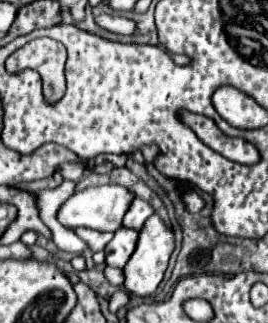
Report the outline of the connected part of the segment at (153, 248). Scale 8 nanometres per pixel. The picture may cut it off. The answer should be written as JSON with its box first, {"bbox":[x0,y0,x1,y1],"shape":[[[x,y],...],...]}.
{"bbox":[124,216,172,296],"shape":[[[150,216],[140,230],[134,254],[124,266],[124,288],[136,296],[154,294],[162,282],[172,250],[172,230],[168,230],[158,216]]]}

